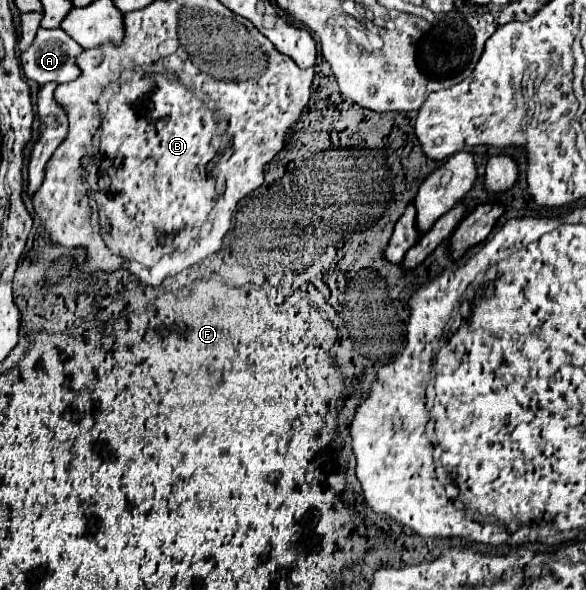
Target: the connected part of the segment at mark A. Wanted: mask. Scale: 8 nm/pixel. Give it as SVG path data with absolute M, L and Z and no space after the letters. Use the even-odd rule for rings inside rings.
M41 28L31 50L21 54L25 78L35 80L37 84L71 82L81 76L81 70L75 64L75 58L81 52L83 48L65 30Z

